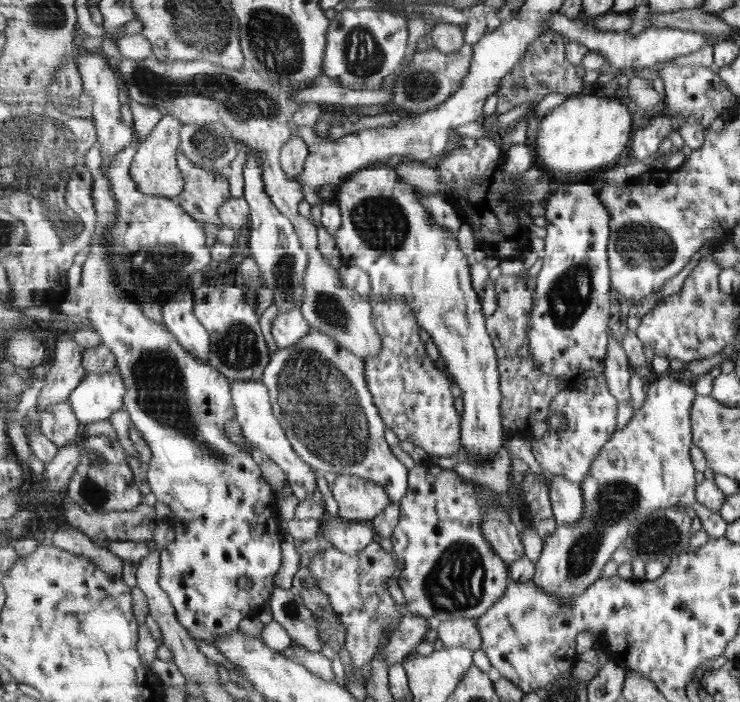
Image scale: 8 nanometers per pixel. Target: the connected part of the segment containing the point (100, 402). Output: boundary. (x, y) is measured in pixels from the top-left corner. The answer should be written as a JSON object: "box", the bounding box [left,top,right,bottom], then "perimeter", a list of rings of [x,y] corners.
{"box":[67,369,128,425],"perimeter":[[[120,369],[87,373],[86,377],[67,401],[84,425],[109,420],[109,416],[121,410],[125,395],[128,394]]]}

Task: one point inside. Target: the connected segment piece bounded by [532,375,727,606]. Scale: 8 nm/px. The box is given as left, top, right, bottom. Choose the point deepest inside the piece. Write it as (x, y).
(646, 465)

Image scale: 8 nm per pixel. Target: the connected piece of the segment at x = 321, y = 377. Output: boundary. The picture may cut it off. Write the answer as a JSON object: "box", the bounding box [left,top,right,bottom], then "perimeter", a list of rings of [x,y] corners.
{"box":[262,328,410,503],"perimeter":[[[311,328],[308,336],[301,340],[299,344],[287,348],[278,347],[277,351],[271,355],[270,363],[265,369],[262,382],[265,384],[265,387],[269,389],[274,415],[280,420],[281,426],[285,429],[286,435],[291,441],[293,448],[300,454],[300,457],[305,462],[313,469],[317,469],[320,473],[333,472],[337,474],[352,474],[353,476],[359,476],[366,480],[372,480],[385,488],[392,502],[400,503],[408,495],[410,469],[407,468],[405,464],[402,464],[401,460],[393,454],[391,445],[387,444],[387,440],[385,440],[385,428],[387,425],[385,424],[384,418],[380,415],[380,408],[375,404],[373,393],[369,390],[365,377],[366,366],[363,365],[362,359],[348,348],[341,346],[328,334],[321,332],[318,328]]]}

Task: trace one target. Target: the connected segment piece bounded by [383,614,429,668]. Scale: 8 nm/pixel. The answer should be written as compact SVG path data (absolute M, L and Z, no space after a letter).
M404 614L399 628L393 632L383 651L387 668L401 664L410 655L411 650L423 641L429 632L429 620L426 617L416 617L414 614Z

